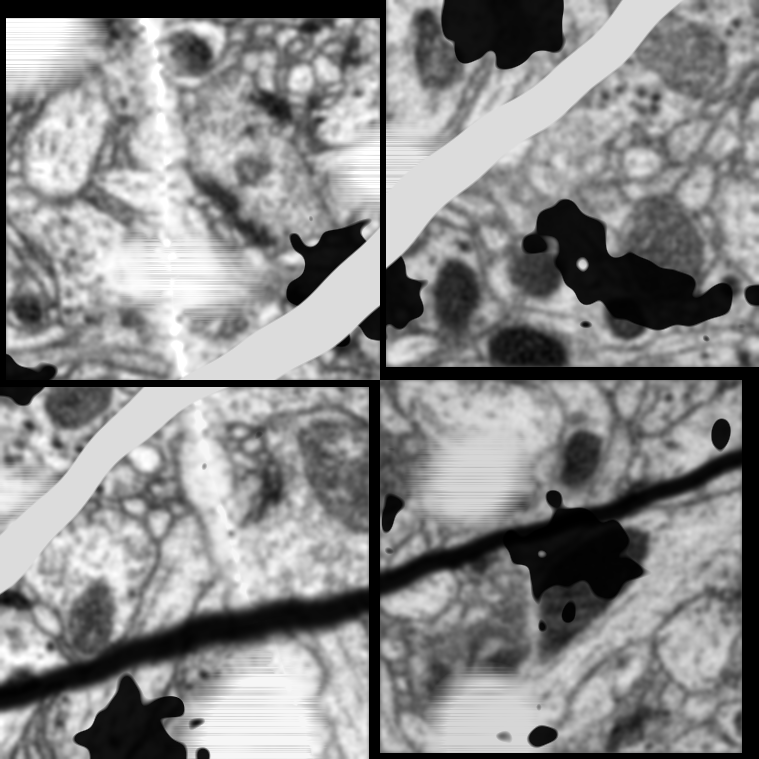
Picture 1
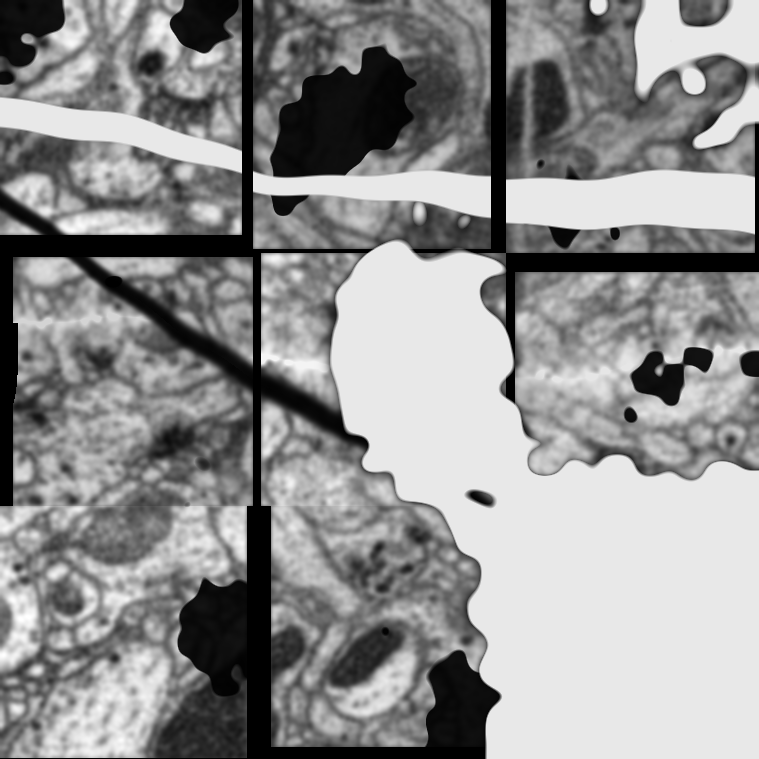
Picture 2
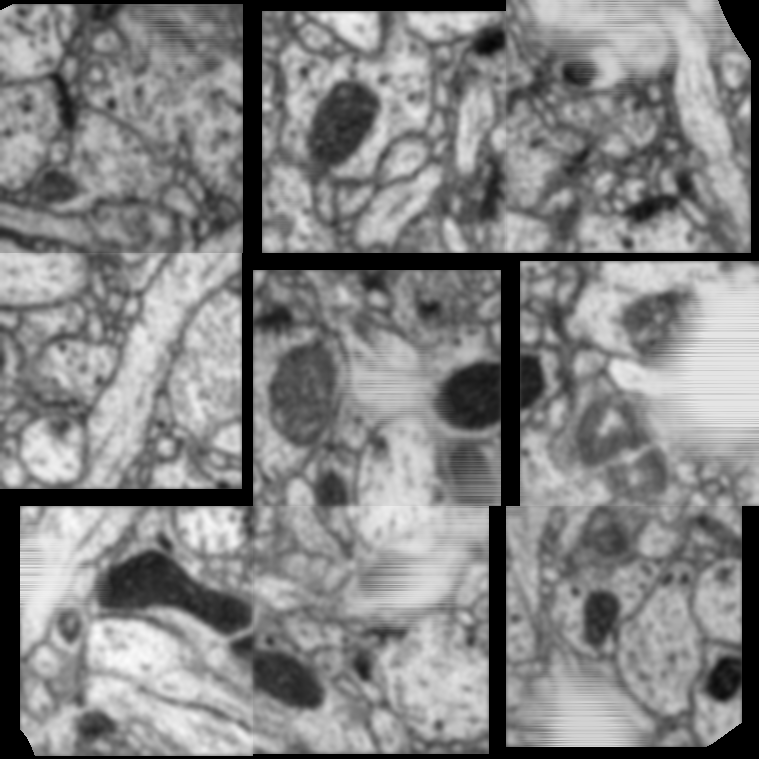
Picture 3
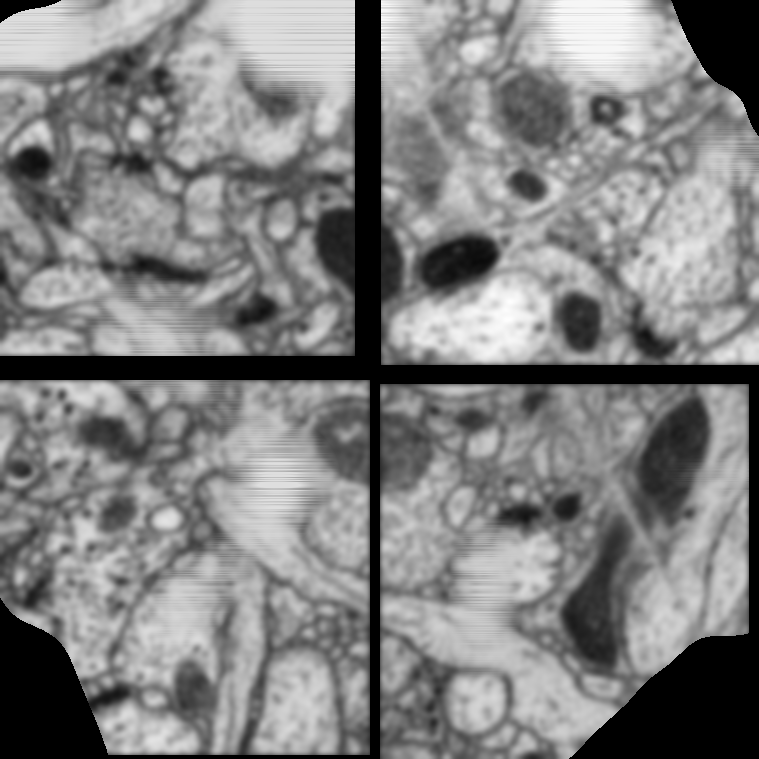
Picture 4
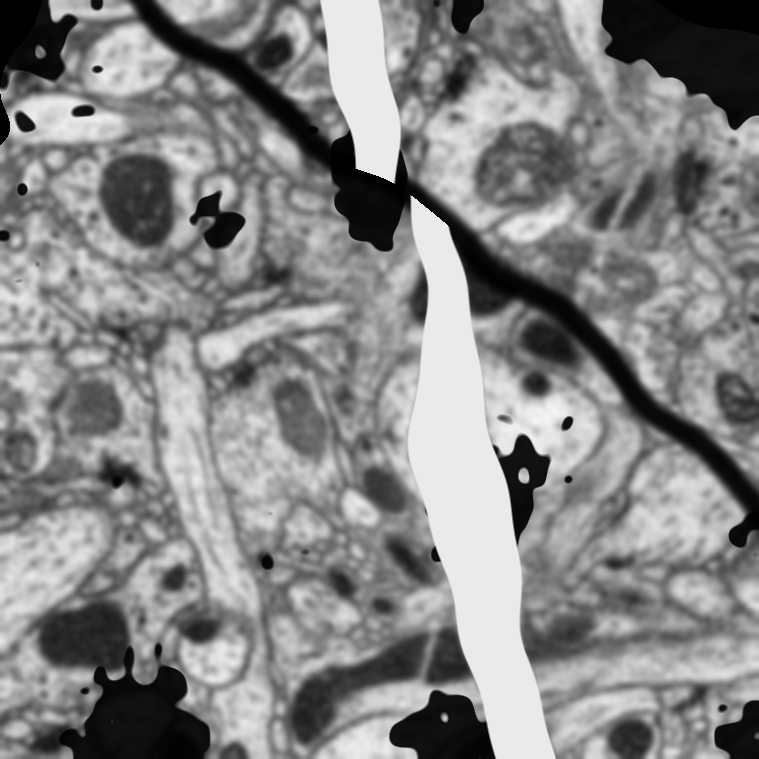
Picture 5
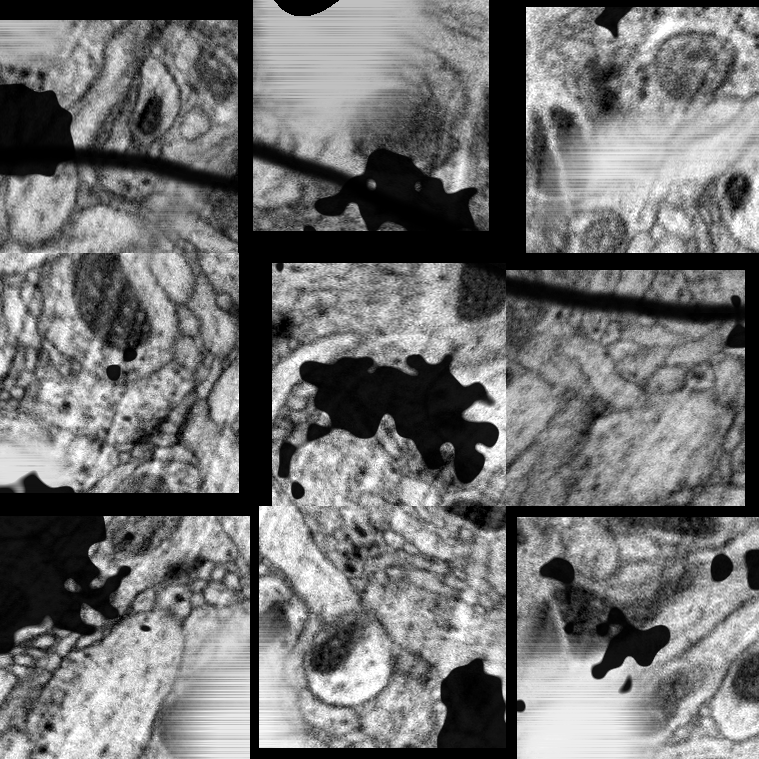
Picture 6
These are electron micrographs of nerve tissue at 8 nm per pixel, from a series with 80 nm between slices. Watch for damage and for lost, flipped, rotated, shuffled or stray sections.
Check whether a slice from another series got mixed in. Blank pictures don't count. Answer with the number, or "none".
none

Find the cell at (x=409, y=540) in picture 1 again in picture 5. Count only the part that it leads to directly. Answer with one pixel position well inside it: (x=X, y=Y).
(x=305, y=526)

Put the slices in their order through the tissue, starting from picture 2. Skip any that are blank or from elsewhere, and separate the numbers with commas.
2, 6, 5, 3, 4, 1

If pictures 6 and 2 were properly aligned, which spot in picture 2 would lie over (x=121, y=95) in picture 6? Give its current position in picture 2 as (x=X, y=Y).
(x=121, y=42)

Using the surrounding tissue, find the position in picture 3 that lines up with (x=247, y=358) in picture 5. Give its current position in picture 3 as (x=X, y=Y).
(x=296, y=319)

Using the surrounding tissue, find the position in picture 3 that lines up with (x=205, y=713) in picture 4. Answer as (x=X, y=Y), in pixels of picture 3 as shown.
(x=43, y=197)

